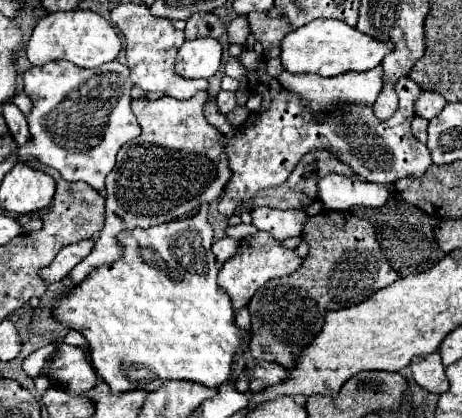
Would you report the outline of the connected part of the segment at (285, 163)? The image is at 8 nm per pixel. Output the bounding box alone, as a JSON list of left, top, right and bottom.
[218,45,432,217]

